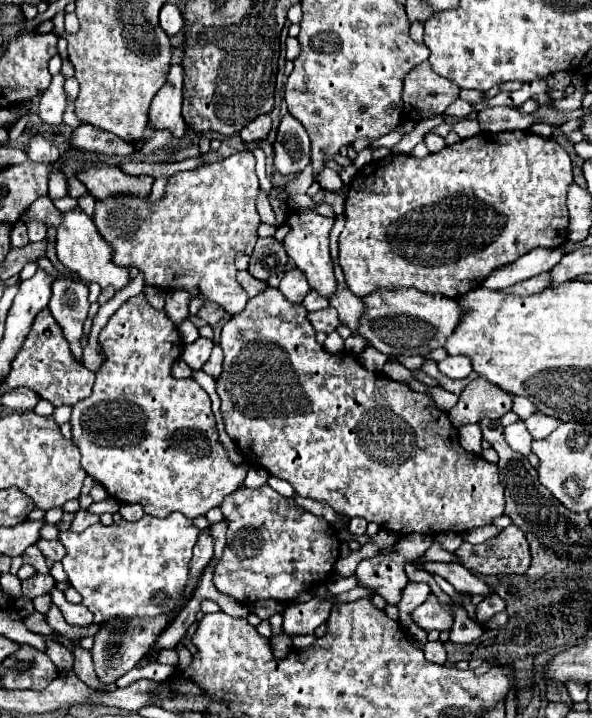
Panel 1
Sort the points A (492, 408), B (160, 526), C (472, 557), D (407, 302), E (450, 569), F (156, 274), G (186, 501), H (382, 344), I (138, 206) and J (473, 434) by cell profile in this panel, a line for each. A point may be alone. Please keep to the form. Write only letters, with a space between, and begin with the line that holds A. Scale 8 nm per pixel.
A
B
C
D H
E
F I
G
J

